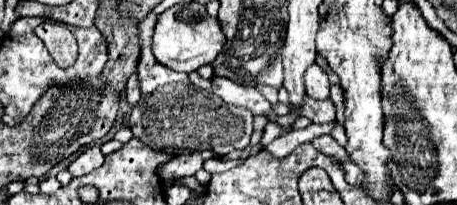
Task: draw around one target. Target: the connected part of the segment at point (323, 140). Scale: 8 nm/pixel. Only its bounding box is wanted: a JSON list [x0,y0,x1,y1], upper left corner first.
[312,134,351,162]

